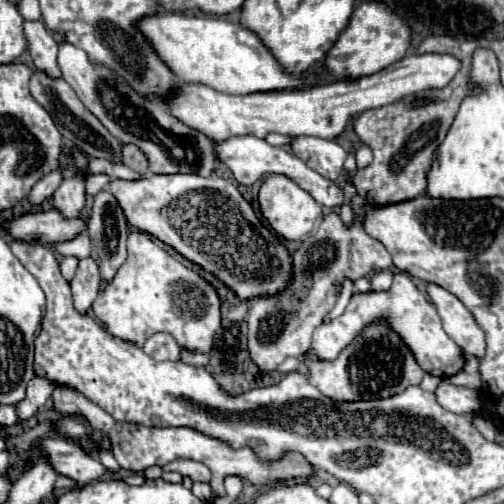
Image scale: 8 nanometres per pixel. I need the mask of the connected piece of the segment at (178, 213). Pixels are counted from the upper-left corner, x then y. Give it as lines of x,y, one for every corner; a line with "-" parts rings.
152,174
140,180
112,180
108,190
118,200
124,210
126,220
168,246
176,248
188,260
200,264
202,268
214,272
228,288
232,288
242,300
254,298
258,294
278,294
292,280
292,258
284,244
268,228
260,224
252,206
242,198
238,188
218,176
198,176
198,174

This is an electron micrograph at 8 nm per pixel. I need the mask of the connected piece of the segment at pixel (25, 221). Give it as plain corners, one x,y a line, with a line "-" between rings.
50,208
48,212
24,214
12,222
6,222
4,228
16,240
38,240
42,244
54,246
58,242
76,238
86,230
86,222
82,218
64,218
56,208

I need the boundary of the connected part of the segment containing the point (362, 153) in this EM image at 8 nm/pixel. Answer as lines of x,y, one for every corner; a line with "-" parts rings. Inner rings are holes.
362,144
356,150
356,162
358,162
358,168
366,168
372,162
372,150
366,144

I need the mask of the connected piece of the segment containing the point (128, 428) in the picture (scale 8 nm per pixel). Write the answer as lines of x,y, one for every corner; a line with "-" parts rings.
56,386
54,392
52,392
52,400
54,400
54,410
60,412
62,416
80,416
92,426
92,430
98,430
100,434
108,436
108,440
112,442
112,454
122,468
142,472
148,466
154,466
154,464
166,466
168,462
178,460
178,458
198,460
198,462
202,462
210,468
210,472
212,472
210,486
212,486
212,492
216,496
226,496
224,478
230,476
230,474
242,476
242,478
250,480
252,484
264,484
270,478
288,480
288,478
296,478
296,476
310,476
314,472
312,466
300,454
288,452
280,460
274,460
274,462
266,464
256,456
256,452
252,448
232,450
228,444
224,444
216,438
204,436
202,432
196,432
192,428
150,428
150,426
142,426
142,424
118,422
108,412
104,412
100,406
86,400
80,392
76,392
72,388
66,388
66,386

